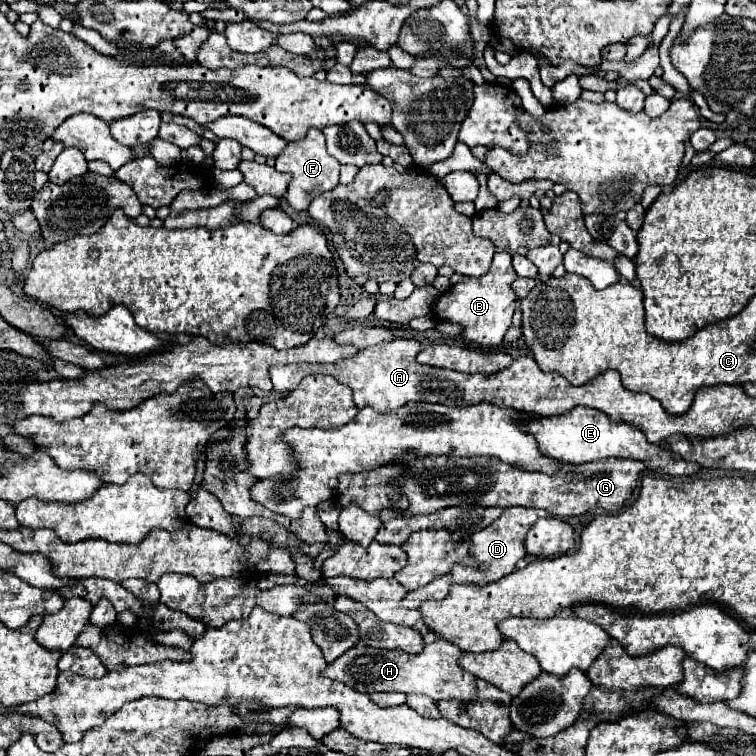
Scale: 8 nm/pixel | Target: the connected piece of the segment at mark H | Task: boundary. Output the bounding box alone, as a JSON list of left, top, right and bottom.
[324,638,476,702]

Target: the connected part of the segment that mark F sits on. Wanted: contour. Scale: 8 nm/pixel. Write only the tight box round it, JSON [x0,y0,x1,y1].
[276,128,340,210]

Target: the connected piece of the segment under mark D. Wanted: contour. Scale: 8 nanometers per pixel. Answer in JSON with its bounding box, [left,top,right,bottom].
[400,506,548,610]

